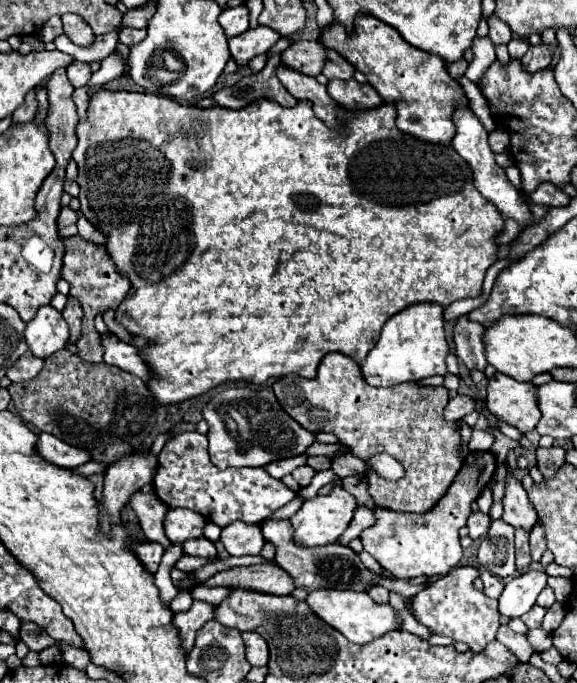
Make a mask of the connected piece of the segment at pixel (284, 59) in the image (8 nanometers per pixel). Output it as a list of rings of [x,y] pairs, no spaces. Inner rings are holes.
[[[295,41],[281,53],[281,65],[317,77],[325,65],[325,51],[319,41]]]

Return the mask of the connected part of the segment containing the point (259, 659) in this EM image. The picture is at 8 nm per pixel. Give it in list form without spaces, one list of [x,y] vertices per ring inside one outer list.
[[[245,631],[245,633],[241,633],[241,637],[243,637],[245,649],[247,649],[247,661],[251,665],[267,665],[267,661],[269,661],[267,641],[255,631]]]

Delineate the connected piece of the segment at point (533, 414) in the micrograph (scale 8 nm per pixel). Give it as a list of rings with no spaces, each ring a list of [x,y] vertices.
[[[495,373],[487,387],[487,409],[501,421],[517,427],[521,433],[535,429],[541,411],[531,383],[519,383],[509,375]]]

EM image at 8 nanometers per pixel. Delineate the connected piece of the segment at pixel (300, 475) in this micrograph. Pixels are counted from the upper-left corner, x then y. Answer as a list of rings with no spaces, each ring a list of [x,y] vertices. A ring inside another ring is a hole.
[[[305,465],[305,467],[297,467],[291,475],[293,475],[293,479],[295,479],[301,487],[307,487],[307,485],[311,483],[311,479],[313,479],[315,471],[313,471],[311,467],[307,467],[307,465]]]

